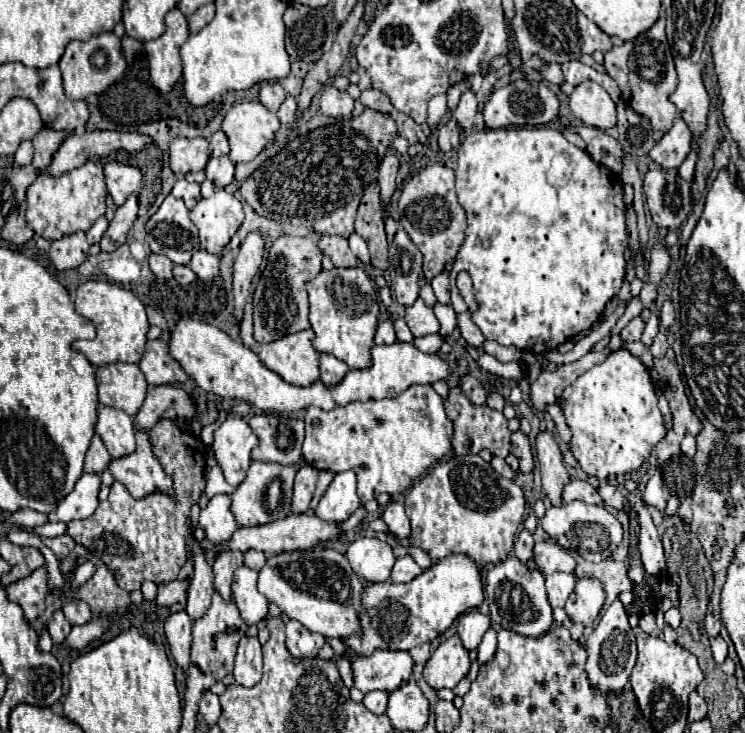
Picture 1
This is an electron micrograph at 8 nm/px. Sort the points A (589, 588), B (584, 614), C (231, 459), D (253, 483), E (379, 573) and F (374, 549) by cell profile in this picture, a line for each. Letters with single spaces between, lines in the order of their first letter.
A B
C
D
E F

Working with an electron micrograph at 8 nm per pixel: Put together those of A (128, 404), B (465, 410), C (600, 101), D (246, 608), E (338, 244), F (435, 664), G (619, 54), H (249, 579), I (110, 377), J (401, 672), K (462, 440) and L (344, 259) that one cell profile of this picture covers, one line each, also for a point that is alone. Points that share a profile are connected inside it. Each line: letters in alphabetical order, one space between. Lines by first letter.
A I
B K
C
D H
E L
F
G
J

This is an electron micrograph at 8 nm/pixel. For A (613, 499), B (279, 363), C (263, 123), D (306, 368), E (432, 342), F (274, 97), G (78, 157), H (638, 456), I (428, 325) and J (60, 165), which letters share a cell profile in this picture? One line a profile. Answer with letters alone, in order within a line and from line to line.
A
B D
C
E
F
G J
H
I

